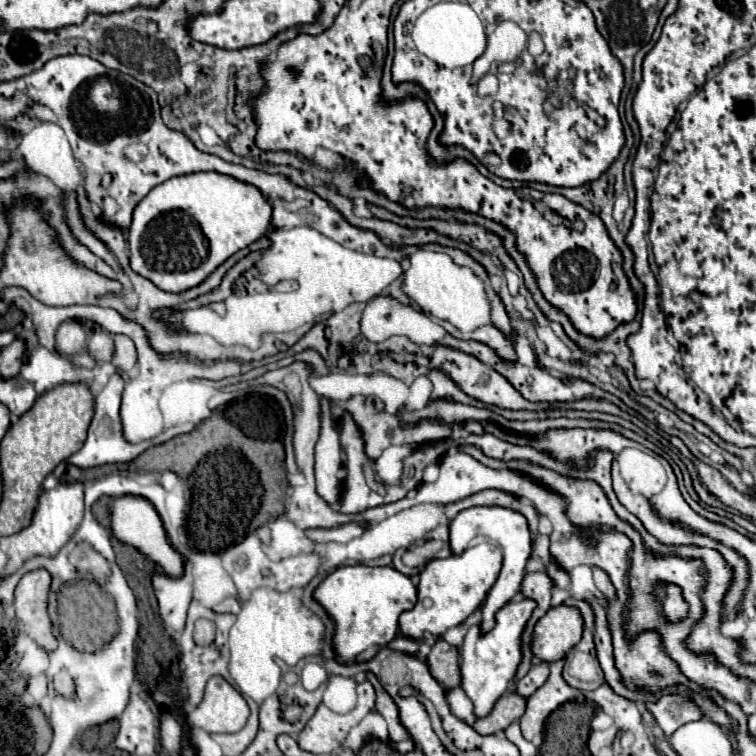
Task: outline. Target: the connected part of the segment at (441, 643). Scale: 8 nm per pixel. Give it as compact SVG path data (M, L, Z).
M438 638L434 648L428 654L428 666L432 676L444 686L444 688L456 688L462 682L460 674L460 662L458 662L458 648L450 646L446 640Z

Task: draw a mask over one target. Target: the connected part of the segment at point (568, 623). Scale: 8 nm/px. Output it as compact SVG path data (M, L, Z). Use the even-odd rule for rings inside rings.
M560 604L556 608L550 608L536 624L534 628L534 642L532 652L540 660L554 662L566 656L574 644L582 638L584 632L584 620L582 612L576 606Z

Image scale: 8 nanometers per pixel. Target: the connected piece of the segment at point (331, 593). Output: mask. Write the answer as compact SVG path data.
M364 564L334 570L314 590L314 598L336 622L334 648L344 662L362 662L374 658L376 650L386 646L398 634L398 616L416 604L416 586L392 566L370 568Z

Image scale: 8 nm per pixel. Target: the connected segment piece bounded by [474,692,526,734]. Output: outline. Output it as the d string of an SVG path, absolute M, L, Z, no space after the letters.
M512 692L508 696L502 696L488 716L478 718L474 728L480 734L494 734L498 730L506 730L514 720L520 720L524 710L526 710L526 698Z

